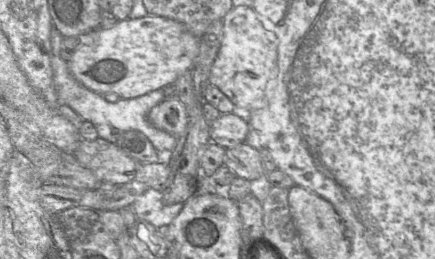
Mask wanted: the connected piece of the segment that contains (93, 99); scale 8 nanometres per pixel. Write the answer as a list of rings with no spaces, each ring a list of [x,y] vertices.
[[[53,27],[50,38],[52,48],[51,67],[53,70],[53,80],[60,105],[65,104],[69,106],[77,112],[83,120],[91,122],[97,130],[98,138],[116,143],[121,133],[129,130],[137,130],[149,139],[158,153],[172,154],[177,145],[177,138],[168,132],[155,128],[147,120],[149,111],[166,98],[165,90],[158,89],[136,98],[121,98],[117,102],[108,102],[101,94],[84,87],[72,75],[68,63],[60,56],[60,44],[63,38],[64,36],[62,36],[60,31],[56,27]]]

